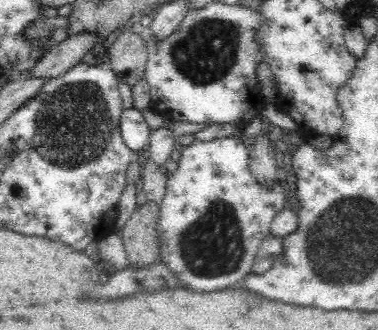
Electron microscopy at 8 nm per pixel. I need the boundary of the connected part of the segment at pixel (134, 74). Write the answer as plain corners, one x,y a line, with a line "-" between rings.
124,29
108,44
108,56
109,67
129,87
137,85
144,78
147,63
145,36

